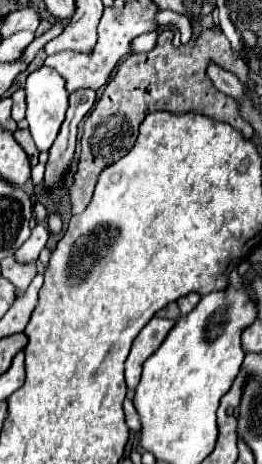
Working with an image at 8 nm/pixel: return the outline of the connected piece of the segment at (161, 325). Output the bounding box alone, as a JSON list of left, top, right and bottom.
[126,318,176,390]

